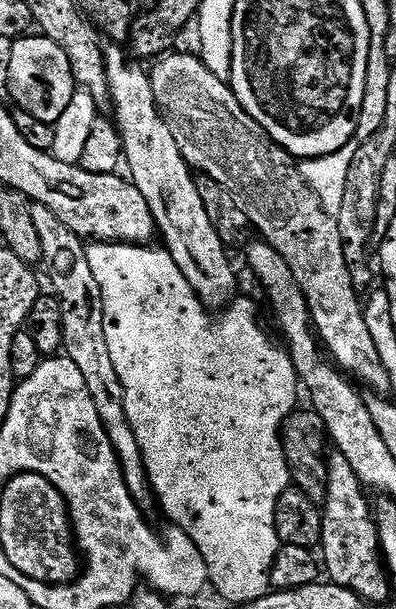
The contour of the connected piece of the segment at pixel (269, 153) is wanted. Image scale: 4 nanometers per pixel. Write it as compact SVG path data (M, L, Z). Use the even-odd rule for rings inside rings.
M175 53L164 56L158 62L159 65L154 70L150 70L149 76L151 79L151 86L153 87L153 95L155 102L159 108L159 114L165 119L165 123L169 127L169 131L173 135L173 140L177 143L177 151L181 151L181 155L187 160L188 165L196 174L213 179L217 183L221 183L221 187L228 189L234 197L239 198L240 202L245 206L252 226L257 230L258 236L262 240L268 241L273 248L281 255L281 259L285 259L285 263L289 263L289 271L293 271L293 279L297 279L297 283L301 287L301 291L307 300L307 306L311 312L311 324L320 340L324 344L329 343L369 343L373 337L371 329L367 326L367 321L363 318L363 307L359 303L360 292L356 289L349 267L345 263L345 250L341 247L341 231L339 230L339 223L336 218L331 217L325 211L325 207L321 207L321 203L317 199L315 192L309 188L305 183L305 179L299 173L299 167L296 158L292 157L286 149L273 140L270 135L261 127L261 123L257 123L253 118L247 114L241 107L241 103L237 99L237 95L231 90L230 84L226 80L223 81L218 72L204 63L198 56L195 57L191 53Z

